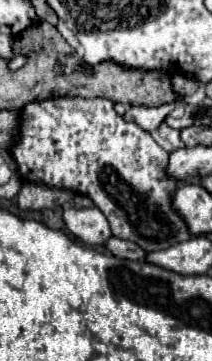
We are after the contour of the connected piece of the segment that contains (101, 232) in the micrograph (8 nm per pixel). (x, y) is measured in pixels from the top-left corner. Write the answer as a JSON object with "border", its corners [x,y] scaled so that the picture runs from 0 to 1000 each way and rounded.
{"border":[[[344,573],[297,579],[297,612],[316,634],[410,679],[486,679],[524,657],[514,618],[458,573]]]}

